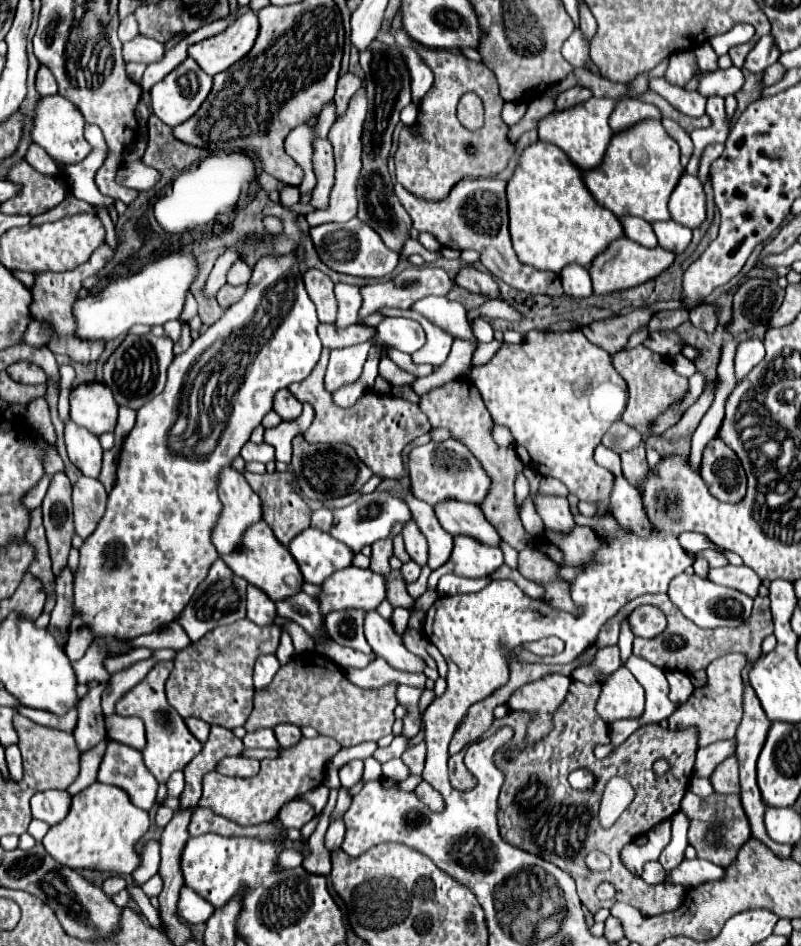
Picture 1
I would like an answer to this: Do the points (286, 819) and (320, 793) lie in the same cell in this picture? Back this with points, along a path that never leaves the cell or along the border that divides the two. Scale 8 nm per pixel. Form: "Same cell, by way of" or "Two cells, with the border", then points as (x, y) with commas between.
Two cells, with the border (299, 798), (300, 800), (307, 800), (313, 806), (313, 809), (316, 811), (317, 815)

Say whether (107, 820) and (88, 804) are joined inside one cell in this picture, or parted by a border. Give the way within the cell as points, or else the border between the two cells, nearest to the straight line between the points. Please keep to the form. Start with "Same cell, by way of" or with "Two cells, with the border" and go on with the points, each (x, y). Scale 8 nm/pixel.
Same cell, by way of (98, 811)

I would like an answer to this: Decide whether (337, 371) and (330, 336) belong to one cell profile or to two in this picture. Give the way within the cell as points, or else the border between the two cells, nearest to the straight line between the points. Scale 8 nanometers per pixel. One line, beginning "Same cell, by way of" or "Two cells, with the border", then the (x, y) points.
Two cells, with the border (330, 352), (333, 349), (344, 349), (361, 343), (370, 342)

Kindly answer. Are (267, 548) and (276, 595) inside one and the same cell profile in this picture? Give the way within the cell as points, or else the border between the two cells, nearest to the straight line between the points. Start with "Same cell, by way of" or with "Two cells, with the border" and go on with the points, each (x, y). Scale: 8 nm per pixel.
Same cell, by way of (270, 572)

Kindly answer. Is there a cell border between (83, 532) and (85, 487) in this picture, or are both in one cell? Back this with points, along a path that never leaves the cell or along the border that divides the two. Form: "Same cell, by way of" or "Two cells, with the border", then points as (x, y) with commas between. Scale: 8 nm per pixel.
Same cell, by way of (84, 510)

